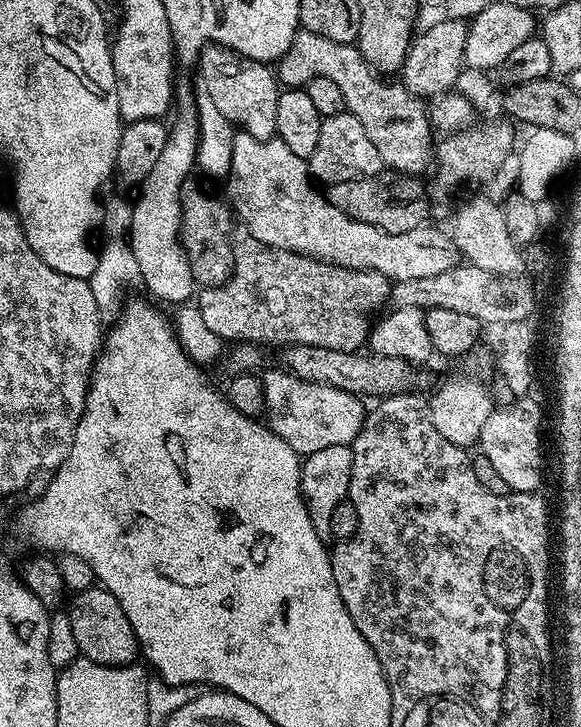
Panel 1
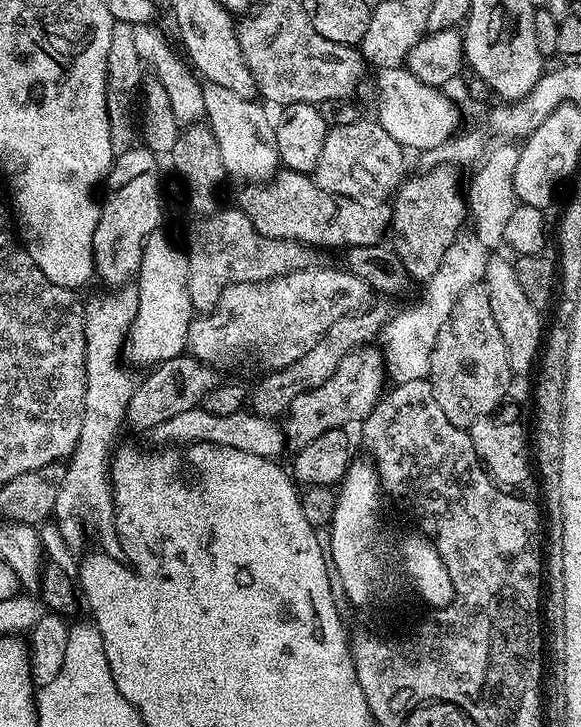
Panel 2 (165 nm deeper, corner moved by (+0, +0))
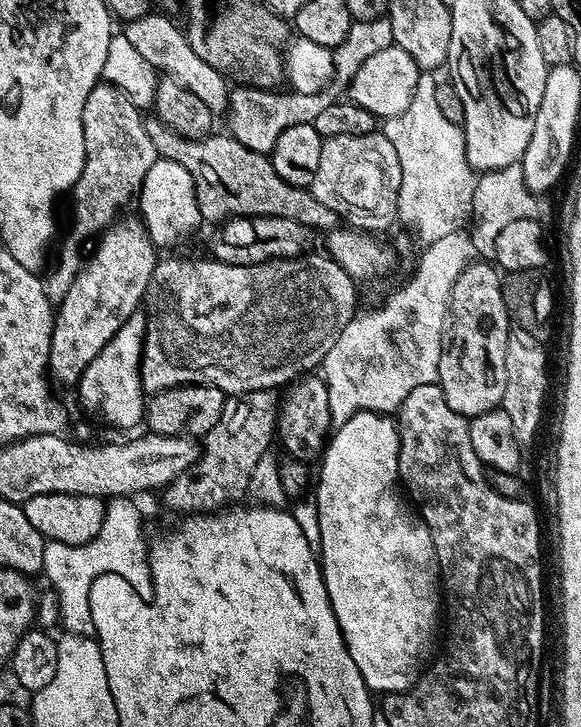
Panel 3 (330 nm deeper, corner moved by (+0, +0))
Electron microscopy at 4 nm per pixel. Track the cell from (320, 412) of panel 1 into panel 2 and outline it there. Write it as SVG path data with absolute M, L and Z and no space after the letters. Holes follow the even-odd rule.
M203 406L194 410L182 410L170 422L154 429L154 437L160 446L187 446L190 444L217 444L234 450L246 450L246 454L258 454L269 458L280 458L286 452L285 429L275 419L257 415L252 410L241 410L210 418Z

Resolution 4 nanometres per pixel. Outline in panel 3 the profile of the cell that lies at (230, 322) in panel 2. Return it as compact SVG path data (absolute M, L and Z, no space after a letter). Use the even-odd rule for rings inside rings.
M316 255L261 264L227 264L215 258L179 260L176 256L161 259L146 296L148 328L144 332L140 387L155 394L179 384L209 384L228 396L240 396L248 391L276 390L279 384L291 385L302 370L319 369L338 334L358 311L358 284L331 256Z

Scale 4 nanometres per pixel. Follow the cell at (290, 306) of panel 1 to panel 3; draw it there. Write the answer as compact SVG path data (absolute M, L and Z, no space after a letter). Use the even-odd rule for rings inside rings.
M155 118L145 119L144 126L146 134L150 134L150 142L154 142L157 157L178 162L190 172L196 187L198 210L204 222L223 222L233 216L273 216L294 218L294 222L302 222L313 230L337 227L338 218L334 210L322 206L308 188L299 188L278 178L271 159L265 153L242 146L232 135L209 134L201 140L191 140L182 138L182 134L170 130L170 126Z

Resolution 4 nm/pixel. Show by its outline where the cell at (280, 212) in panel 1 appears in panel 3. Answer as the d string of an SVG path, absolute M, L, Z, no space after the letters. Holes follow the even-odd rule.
M149 14L137 20L127 21L122 28L123 36L129 40L130 46L134 46L134 50L138 50L138 54L142 54L142 58L146 58L146 62L150 62L152 68L167 74L182 86L186 86L186 90L191 90L196 97L202 98L202 102L206 102L206 106L210 106L213 114L223 113L228 106L230 91L230 84L224 81L227 80L225 73L221 72L219 68L210 66L210 62L198 58L198 54L194 54L185 29L181 25L179 28L172 21L171 15L156 15Z

